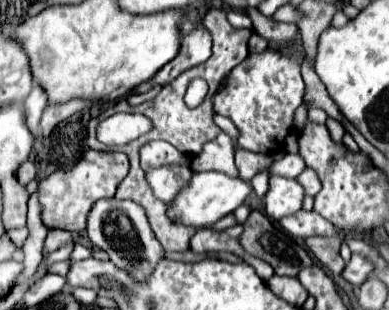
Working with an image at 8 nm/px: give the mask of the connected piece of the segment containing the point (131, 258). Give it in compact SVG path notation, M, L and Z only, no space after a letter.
M115 197L99 199L87 219L87 237L93 245L103 249L113 263L125 267L125 271L129 271L135 279L145 279L145 275L149 275L149 271L157 265L157 259L163 259L163 247L149 227L145 209L135 201Z

